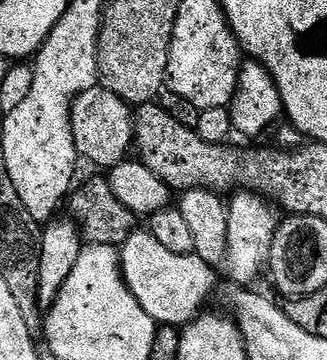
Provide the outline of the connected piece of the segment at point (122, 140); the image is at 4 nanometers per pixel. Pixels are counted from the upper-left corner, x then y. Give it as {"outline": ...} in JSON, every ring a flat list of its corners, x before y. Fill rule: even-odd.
{"outline":[[104,85,87,89,73,101,71,113,73,136,77,154,82,160,90,159,97,167,112,169,117,163,126,162,128,151,135,147,135,111,130,104,123,102]]}

